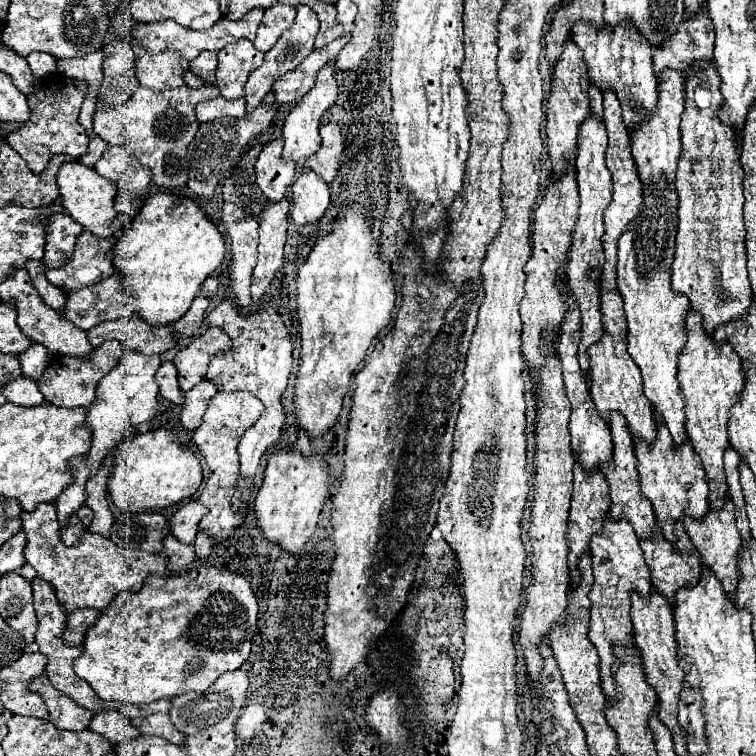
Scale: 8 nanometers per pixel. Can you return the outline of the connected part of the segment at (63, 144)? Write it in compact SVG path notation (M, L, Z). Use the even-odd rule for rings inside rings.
M65 79L59 85L41 89L41 91L27 97L31 117L17 131L7 135L7 143L25 159L25 163L29 165L29 169L33 173L41 173L47 167L49 159L57 153L69 155L73 159L79 159L81 155L87 153L89 139L85 135L85 129L77 121L85 91L87 91L85 83L75 81L75 79Z

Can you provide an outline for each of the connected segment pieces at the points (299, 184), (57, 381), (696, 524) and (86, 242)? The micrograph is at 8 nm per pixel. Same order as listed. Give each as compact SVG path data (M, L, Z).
M311 169L301 171L291 187L291 219L297 225L315 223L329 207L329 185Z
M107 341L101 347L95 349L95 353L91 355L91 361L79 361L77 357L59 357L55 355L51 359L51 365L47 367L47 371L43 373L43 377L39 379L39 389L45 395L45 399L57 407L91 407L97 399L97 383L107 375L107 371L111 371L119 359L123 357L125 349L119 341Z
M727 497L727 507L723 507L723 511L719 511L719 513L709 511L707 517L703 517L703 521L685 519L683 523L685 523L685 531L687 531L689 539L693 541L693 545L697 547L697 551L699 551L699 555L701 555L703 565L721 581L725 593L727 593L729 597L733 597L735 591L737 591L737 583L739 583L739 579L741 579L739 561L741 561L743 543L741 543L739 529L735 527L735 507L733 507L731 499Z
M81 231L69 265L63 269L49 269L45 273L47 281L57 287L77 289L111 277L115 273L111 265L113 243L115 239L99 239L91 231Z

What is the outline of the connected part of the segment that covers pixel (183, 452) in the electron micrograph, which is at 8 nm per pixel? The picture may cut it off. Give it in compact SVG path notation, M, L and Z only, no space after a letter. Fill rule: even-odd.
M163 427L141 433L119 445L113 463L107 487L114 505L123 512L159 511L175 505L193 497L203 481L201 463L193 449L179 443L177 437Z

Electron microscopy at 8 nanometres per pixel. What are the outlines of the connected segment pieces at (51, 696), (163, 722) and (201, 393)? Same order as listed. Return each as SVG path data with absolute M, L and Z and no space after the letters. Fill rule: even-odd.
M45 673L29 683L29 689L37 693L49 711L49 721L61 731L85 731L93 719L93 713L75 705L71 697L59 693L47 679Z
M155 713L155 715L147 715L147 717L137 717L131 719L131 723L141 731L141 735L159 735L175 745L183 745L185 737L181 731L177 731L177 727L171 723L167 713Z
M201 381L185 393L185 405L181 413L181 423L185 429L193 431L201 425L201 417L207 409L207 403L215 393L217 393L217 387L209 381Z

